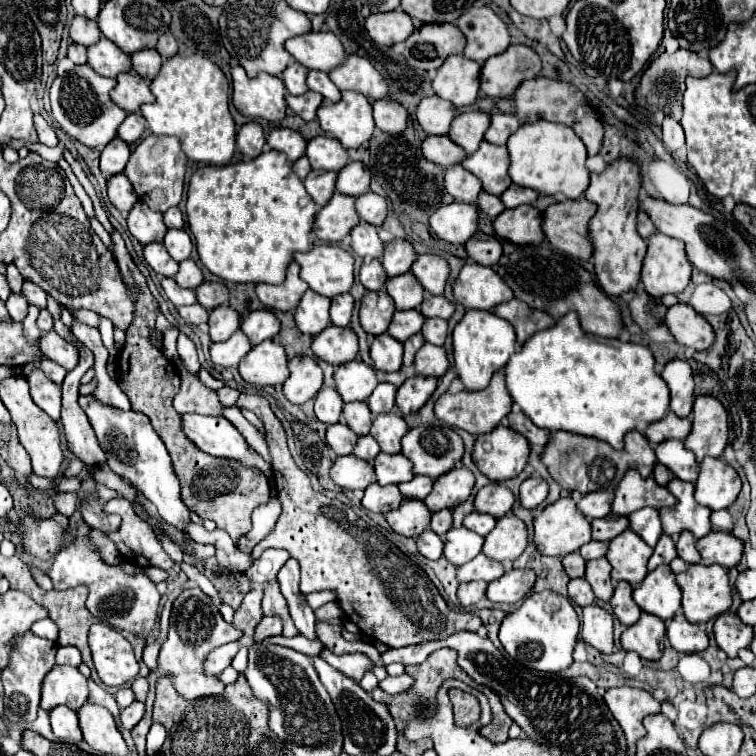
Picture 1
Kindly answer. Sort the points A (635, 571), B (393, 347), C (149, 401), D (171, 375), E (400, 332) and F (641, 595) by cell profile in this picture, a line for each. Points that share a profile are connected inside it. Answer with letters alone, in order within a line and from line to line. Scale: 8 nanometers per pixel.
A
B
C D
E
F

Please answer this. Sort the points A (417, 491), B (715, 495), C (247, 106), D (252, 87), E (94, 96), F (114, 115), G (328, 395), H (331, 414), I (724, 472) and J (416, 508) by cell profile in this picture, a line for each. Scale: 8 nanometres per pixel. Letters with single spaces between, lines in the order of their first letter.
A
B I
C D
E F
G H
J

